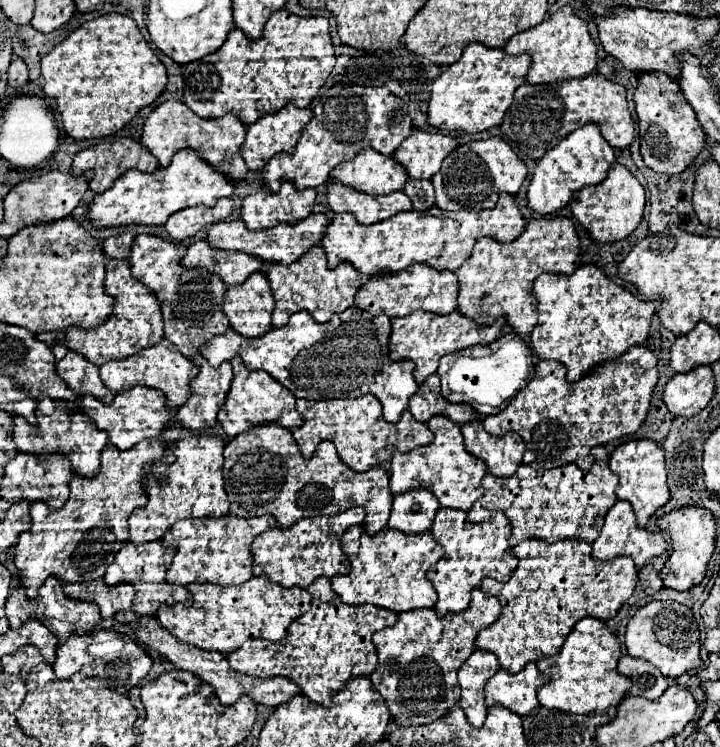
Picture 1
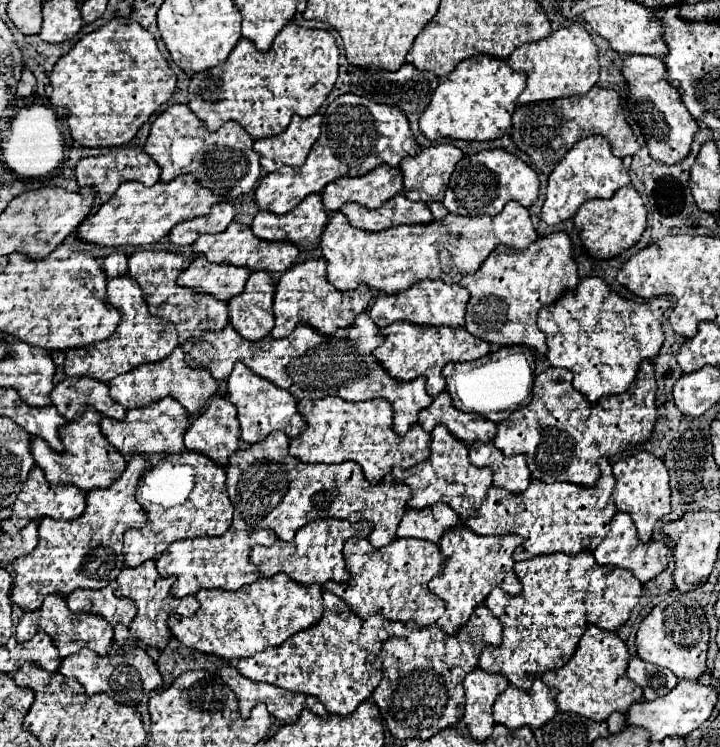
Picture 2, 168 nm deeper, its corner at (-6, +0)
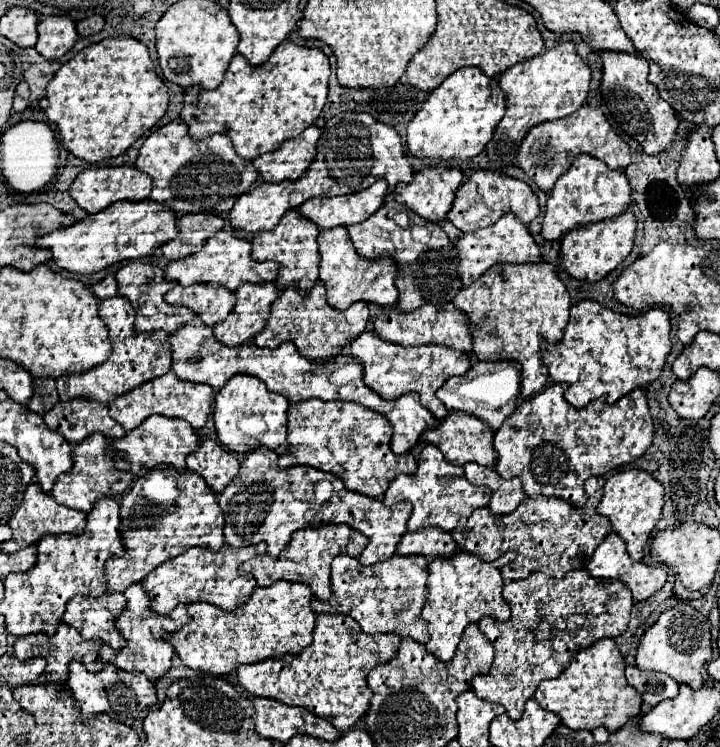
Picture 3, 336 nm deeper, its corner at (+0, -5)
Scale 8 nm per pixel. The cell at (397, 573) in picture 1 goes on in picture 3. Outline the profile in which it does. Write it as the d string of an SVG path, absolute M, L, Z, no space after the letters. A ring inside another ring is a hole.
M340 553L332 561L332 597L328 601L312 599L314 613L342 613L356 619L364 633L398 633L400 637L412 637L418 643L426 643L428 623L424 621L422 607L426 601L428 561L420 555L392 555L384 563L362 565L356 557Z

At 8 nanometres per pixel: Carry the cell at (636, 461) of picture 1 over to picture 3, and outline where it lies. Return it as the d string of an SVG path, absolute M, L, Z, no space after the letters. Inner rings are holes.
M624 469L606 479L604 497L598 503L596 511L610 519L612 529L626 541L628 553L634 561L642 559L644 545L662 515L662 495L664 495L662 491L664 491L662 483L656 481L650 473L640 469Z

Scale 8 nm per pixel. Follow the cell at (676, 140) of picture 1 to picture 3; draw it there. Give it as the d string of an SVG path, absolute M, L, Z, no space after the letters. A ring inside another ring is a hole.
M602 51L602 85L600 93L608 105L608 111L616 119L618 127L636 139L646 155L658 155L666 151L676 139L678 117L672 105L660 99L658 87L648 81L648 61L642 55L628 55L616 51Z

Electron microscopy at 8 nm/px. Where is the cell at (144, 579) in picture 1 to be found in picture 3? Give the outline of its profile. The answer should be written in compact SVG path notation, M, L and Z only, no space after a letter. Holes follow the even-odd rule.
M132 583L132 587L128 587L128 591L124 591L126 595L126 609L118 615L116 619L116 627L118 631L124 635L124 639L128 641L126 647L122 647L116 655L116 667L124 669L124 671L132 671L132 673L144 673L150 681L156 681L158 677L162 677L168 669L170 669L170 659L172 659L172 645L166 641L168 633L174 633L178 629L182 629L186 623L190 623L190 615L186 611L186 605L178 605L170 615L158 615L152 611L150 607L150 595L144 591L142 583Z

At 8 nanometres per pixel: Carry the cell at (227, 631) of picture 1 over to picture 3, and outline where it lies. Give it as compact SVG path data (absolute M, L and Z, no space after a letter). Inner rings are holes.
M276 581L270 587L256 587L254 595L236 611L224 611L210 603L192 603L188 605L192 621L180 631L170 633L170 643L186 667L228 675L242 663L284 657L310 645L316 625L316 613L310 609L310 601L312 591L302 583Z

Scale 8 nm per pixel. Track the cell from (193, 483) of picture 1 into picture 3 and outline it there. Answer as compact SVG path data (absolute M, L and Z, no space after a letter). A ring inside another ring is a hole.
M174 467L166 469L150 469L146 475L134 479L130 491L120 501L120 517L122 517L122 537L128 541L126 555L112 557L106 563L106 581L108 591L124 591L128 585L142 581L154 567L160 563L174 559L176 555L184 553L190 547L208 547L212 551L218 551L224 545L224 517L220 515L220 505L216 499L216 493L210 491L206 481L194 473L194 471L178 471Z

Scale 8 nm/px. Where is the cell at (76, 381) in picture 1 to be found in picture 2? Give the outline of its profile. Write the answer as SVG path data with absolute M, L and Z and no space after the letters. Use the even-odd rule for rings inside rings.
M66 378L52 390L50 402L68 422L78 420L88 408L96 408L112 420L124 420L126 416L126 410L110 398L108 384L94 382L94 378Z

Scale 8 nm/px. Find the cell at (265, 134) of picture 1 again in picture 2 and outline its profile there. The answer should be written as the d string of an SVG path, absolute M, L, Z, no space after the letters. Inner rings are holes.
M314 114L310 118L294 116L282 136L264 138L254 142L254 150L262 156L260 164L266 172L276 172L280 166L302 166L312 144L320 136L322 116Z

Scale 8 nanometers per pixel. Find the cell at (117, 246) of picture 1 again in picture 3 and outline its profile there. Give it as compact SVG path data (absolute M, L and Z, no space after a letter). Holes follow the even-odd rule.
M108 273L102 281L98 281L96 285L92 285L92 293L94 293L98 299L114 297L114 295L118 293L118 283L116 283L114 273Z

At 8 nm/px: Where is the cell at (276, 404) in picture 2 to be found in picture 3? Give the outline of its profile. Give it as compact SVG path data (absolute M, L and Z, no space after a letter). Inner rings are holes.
M234 375L214 397L216 435L220 443L234 453L250 453L256 447L268 447L282 455L284 451L288 451L286 411L286 397L270 393L260 379L248 375Z

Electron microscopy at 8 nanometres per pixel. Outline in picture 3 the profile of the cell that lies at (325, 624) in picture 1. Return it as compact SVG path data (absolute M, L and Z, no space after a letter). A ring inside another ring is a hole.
M318 615L314 641L310 647L304 647L296 655L284 655L280 659L272 657L266 661L258 661L254 665L240 665L236 669L236 675L240 685L248 691L248 695L270 697L286 705L304 707L314 715L328 719L338 731L348 731L368 711L368 703L372 697L372 691L366 685L368 671L374 665L392 659L392 655L396 655L398 651L398 645L400 645L398 635L364 635L360 627L356 627L356 621L348 619L348 615Z

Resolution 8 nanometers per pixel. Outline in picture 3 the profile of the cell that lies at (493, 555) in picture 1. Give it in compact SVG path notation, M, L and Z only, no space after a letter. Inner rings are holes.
M456 551L456 555L448 559L434 559L430 563L430 575L428 575L428 595L422 609L422 617L432 625L430 641L426 643L426 649L436 653L438 659L450 661L456 653L456 647L460 643L462 631L468 623L480 621L480 617L490 615L498 621L506 621L512 613L510 603L502 597L502 567L510 563L516 555L510 551L496 561L484 561L478 555L468 555L468 551Z

